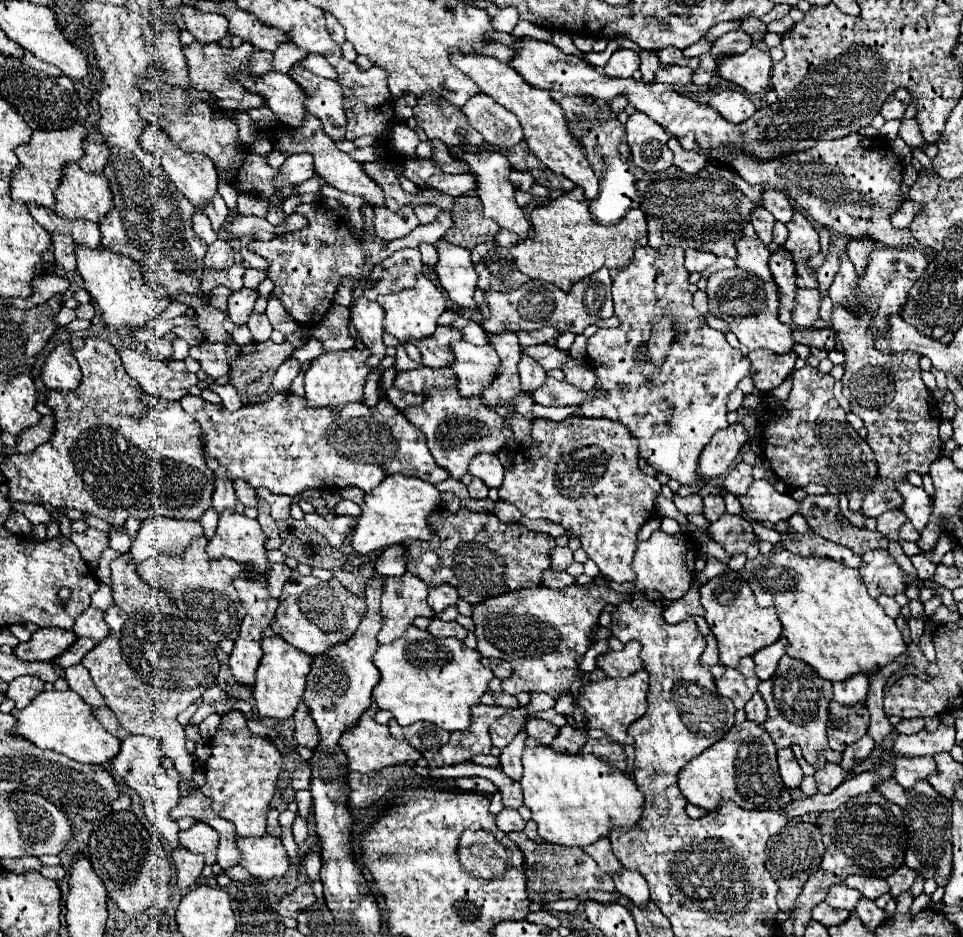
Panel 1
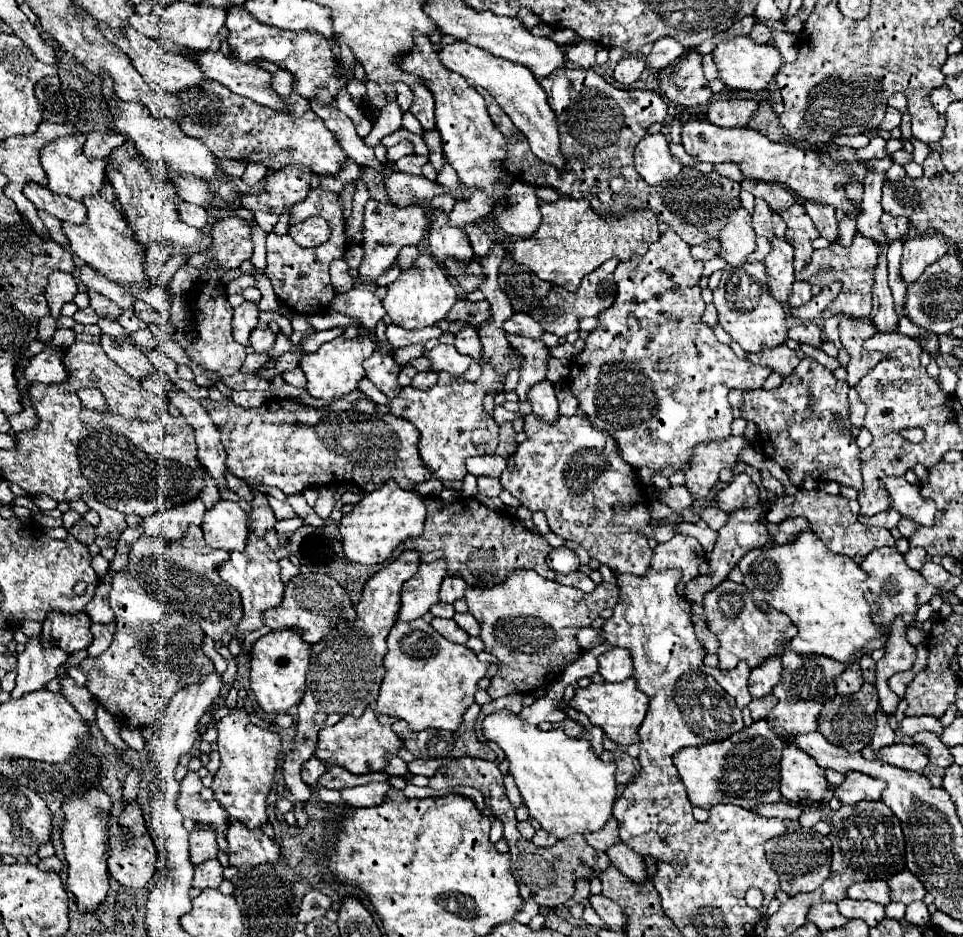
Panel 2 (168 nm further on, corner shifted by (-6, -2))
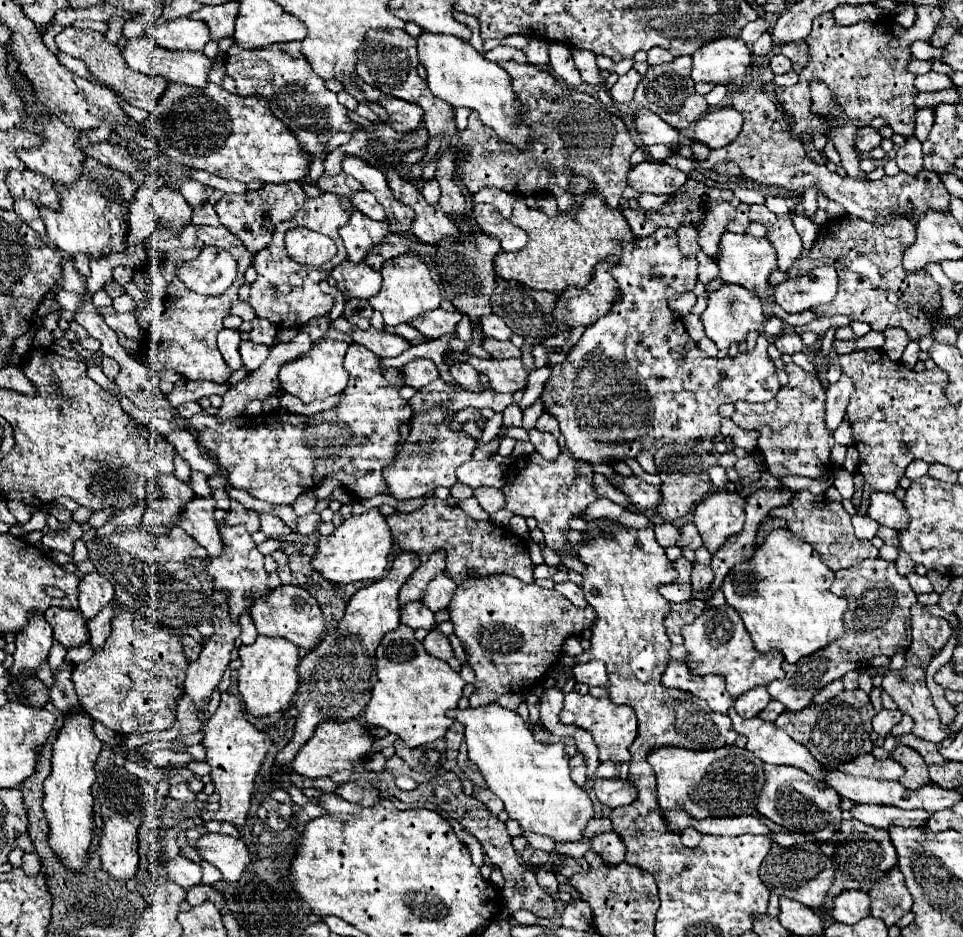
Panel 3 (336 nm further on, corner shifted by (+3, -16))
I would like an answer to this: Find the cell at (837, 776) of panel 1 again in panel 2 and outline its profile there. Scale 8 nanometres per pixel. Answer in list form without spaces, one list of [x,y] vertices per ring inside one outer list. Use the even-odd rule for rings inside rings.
[[[851,770],[845,774],[845,780],[833,788],[833,794],[841,804],[857,804],[861,800],[879,800],[883,788],[885,784],[881,780]]]

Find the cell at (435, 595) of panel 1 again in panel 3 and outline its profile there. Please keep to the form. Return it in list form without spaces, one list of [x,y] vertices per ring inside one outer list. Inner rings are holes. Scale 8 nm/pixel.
[[[440,572],[440,576],[436,576],[436,580],[430,580],[428,588],[424,590],[424,606],[430,608],[432,612],[448,608],[454,590],[456,590],[456,582],[444,572]]]

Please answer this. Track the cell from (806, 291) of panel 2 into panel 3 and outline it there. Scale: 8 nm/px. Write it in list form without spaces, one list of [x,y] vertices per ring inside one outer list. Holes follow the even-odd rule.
[[[818,266],[810,272],[774,286],[774,300],[788,312],[800,314],[820,304],[832,302],[836,296],[838,276],[832,266]]]

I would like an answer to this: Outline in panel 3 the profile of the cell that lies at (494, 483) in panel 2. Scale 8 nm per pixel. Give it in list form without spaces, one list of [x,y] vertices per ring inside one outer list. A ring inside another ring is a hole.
[[[478,488],[478,490],[474,490],[474,498],[488,514],[494,514],[506,506],[504,492],[496,490],[496,488]]]

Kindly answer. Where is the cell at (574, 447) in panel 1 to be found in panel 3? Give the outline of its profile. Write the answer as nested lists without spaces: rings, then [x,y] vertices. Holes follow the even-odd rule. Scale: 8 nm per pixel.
[[[564,448],[554,462],[546,462],[538,452],[532,452],[530,456],[520,458],[514,466],[510,466],[506,484],[504,484],[504,496],[506,496],[506,508],[512,510],[518,516],[532,516],[538,522],[538,528],[544,532],[546,546],[560,552],[564,548],[568,520],[578,516],[582,510],[586,510],[588,504],[598,500],[594,488],[592,488],[592,468],[582,462],[574,460],[574,456]]]

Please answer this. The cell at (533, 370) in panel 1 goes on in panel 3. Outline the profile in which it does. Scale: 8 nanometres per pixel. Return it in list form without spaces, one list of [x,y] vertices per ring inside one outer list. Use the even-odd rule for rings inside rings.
[[[532,428],[530,442],[534,444],[536,452],[540,452],[540,456],[544,456],[544,460],[556,460],[556,456],[560,454],[560,448],[558,448],[554,436],[548,432],[540,432],[540,430]]]

